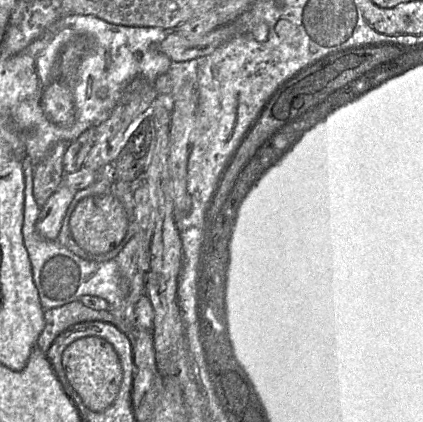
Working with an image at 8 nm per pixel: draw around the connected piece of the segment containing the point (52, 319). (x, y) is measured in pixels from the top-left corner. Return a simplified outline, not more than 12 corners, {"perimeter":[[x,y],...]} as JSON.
{"perimeter":[[75,300],[44,312],[37,346],[46,353],[62,332],[86,321],[114,324],[111,309]]}

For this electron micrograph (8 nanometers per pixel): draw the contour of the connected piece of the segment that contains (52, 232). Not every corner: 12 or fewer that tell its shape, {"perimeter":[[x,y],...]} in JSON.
{"perimeter":[[61,184],[41,207],[36,230],[57,240],[75,193]]}

